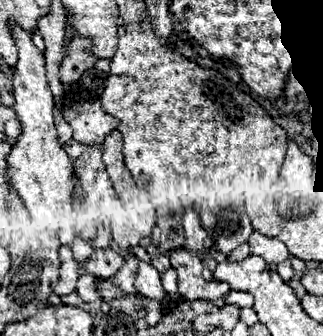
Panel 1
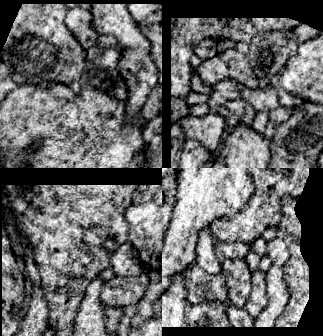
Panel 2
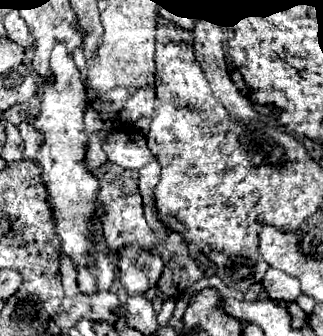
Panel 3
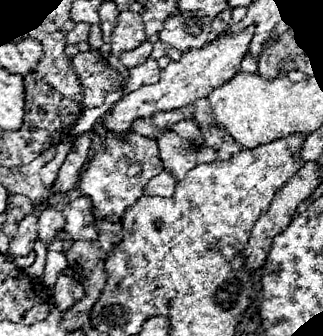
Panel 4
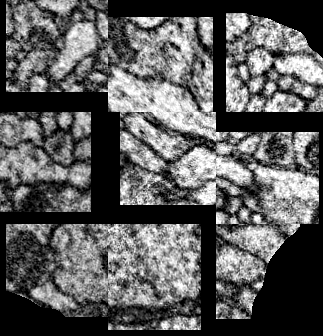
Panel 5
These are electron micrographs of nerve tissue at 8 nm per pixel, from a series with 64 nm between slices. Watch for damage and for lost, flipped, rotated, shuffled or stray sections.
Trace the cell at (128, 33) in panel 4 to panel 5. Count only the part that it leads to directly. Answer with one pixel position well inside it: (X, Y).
(279, 106)

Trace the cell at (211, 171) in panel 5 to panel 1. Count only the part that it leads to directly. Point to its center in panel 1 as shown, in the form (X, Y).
(82, 108)

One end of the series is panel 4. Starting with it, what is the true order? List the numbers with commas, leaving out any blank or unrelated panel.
4, 3, 1, 2, 5

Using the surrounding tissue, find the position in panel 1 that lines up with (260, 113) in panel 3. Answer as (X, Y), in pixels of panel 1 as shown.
(216, 71)

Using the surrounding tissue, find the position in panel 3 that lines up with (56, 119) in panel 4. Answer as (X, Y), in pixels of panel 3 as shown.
(38, 241)

